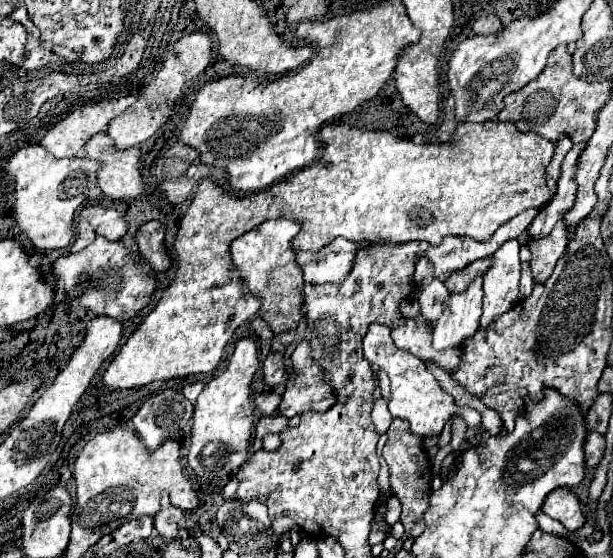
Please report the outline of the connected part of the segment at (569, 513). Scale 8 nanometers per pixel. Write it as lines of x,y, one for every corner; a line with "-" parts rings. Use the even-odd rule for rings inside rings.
558,488
550,492
550,496
546,498
542,506
542,512
558,520
560,524
564,524
564,528
570,532
582,528
586,522
582,508
580,508
580,500
568,488

